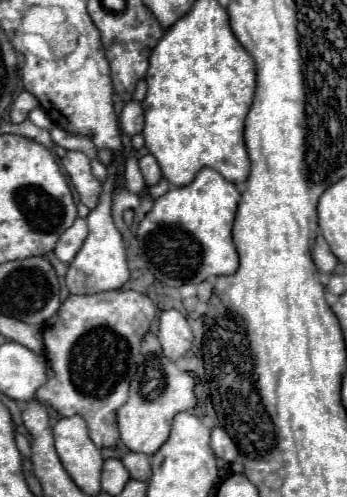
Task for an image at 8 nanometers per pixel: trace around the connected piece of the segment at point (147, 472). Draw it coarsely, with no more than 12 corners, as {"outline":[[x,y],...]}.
{"outline":[[128,453],[122,459],[130,477],[148,481],[150,459],[142,453]]}

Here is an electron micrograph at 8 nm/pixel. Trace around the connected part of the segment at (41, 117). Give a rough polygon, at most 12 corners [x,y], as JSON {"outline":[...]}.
{"outline":[[40,107],[32,109],[28,117],[34,125],[42,129],[52,129],[48,119]]}

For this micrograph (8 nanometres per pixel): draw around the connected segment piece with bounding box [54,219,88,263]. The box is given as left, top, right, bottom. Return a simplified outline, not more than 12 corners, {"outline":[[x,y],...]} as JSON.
{"outline":[[76,219],[54,247],[60,261],[70,263],[80,251],[88,225]]}

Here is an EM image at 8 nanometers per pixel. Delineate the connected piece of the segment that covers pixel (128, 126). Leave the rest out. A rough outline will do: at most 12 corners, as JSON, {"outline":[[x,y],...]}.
{"outline":[[128,101],[122,115],[122,133],[130,139],[142,133],[144,115],[138,101]]}

